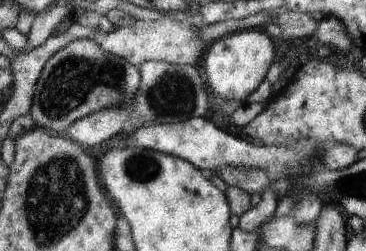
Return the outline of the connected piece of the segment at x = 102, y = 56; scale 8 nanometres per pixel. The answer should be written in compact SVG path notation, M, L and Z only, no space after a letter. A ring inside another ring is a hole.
M74 40L53 53L43 67L34 86L30 114L40 128L64 136L76 120L92 112L131 104L140 80L136 66L103 50L94 40Z

